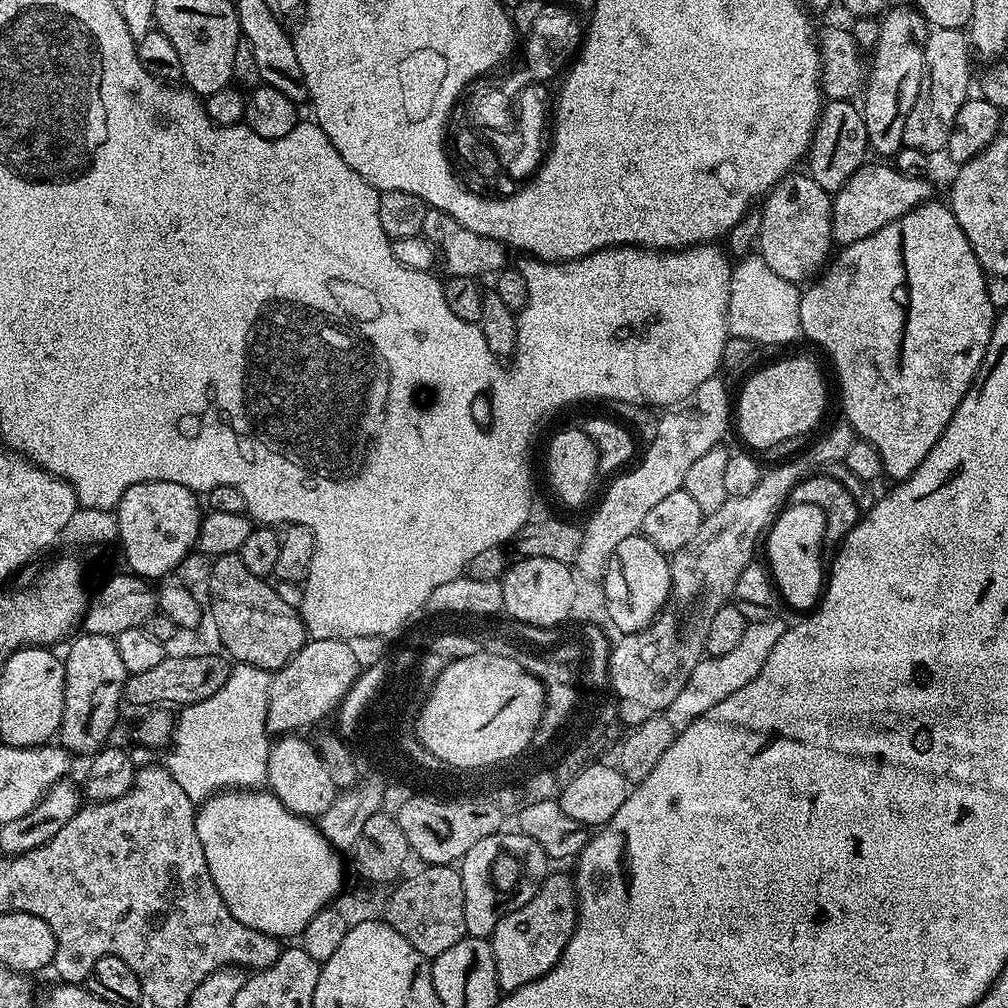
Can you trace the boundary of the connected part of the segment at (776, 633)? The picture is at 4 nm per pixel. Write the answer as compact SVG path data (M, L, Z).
M780 618L753 620L734 650L721 656L705 655L698 662L698 666L694 666L694 674L686 678L686 686L682 686L681 693L674 698L674 702L670 702L670 706L663 713L670 726L677 730L690 726L690 722L702 718L702 714L706 714L710 706L722 702L722 698L730 698L734 690L742 690L742 686L746 686L746 682L753 680L762 670L762 666L766 666L766 658L770 658L770 650L774 650L774 646L782 638L785 627L785 621L780 621Z

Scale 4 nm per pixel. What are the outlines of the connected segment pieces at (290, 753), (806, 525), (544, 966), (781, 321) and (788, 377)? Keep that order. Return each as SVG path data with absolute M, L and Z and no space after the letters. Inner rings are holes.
M284 734L268 749L267 787L279 798L282 806L305 818L319 818L335 802L338 790L330 782L330 770L322 762L315 747L303 740L300 734Z
M789 503L768 529L766 567L785 605L812 610L820 603L826 587L826 560L824 564L820 557L820 551L826 548L825 530L826 518L818 506L794 503Z
M552 870L526 906L518 906L518 910L506 914L506 918L494 926L490 939L501 993L517 992L522 986L545 976L559 962L576 929L577 911L573 877Z
M758 254L741 257L732 267L727 302L728 332L753 344L786 344L801 339L801 289L774 273Z
M792 356L789 360L780 360L777 364L768 364L758 369L745 382L740 392L740 401L734 404L734 428L740 431L749 449L763 450L774 446L774 442L783 442L785 438L803 437L804 432L810 431L823 418L827 404L828 392L824 389L824 376L819 366L804 356Z

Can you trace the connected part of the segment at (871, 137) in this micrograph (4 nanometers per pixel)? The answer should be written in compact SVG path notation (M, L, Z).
M912 6L889 7L880 20L878 42L870 56L870 71L862 92L868 147L875 155L876 152L880 155L877 157L895 157L904 143L902 130L906 127L906 118L910 118L910 110L914 110L914 102L918 102L918 86L922 86L924 39L929 31L930 25Z

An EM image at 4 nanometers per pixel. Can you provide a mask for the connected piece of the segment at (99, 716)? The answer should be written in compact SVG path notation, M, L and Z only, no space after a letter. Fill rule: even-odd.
M84 632L77 635L68 646L68 656L63 657L64 713L58 740L69 753L96 754L109 743L108 735L116 728L116 719L122 709L124 684L130 673L126 666L122 666L118 646L111 636Z

